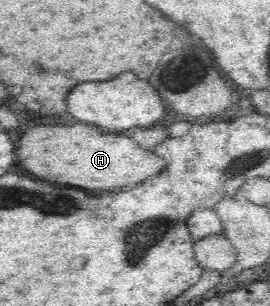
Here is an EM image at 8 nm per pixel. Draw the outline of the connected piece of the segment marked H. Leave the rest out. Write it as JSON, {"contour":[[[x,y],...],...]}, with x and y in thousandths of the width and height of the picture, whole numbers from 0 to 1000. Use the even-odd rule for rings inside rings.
{"contour":[[[319,405],[104,418],[67,464],[67,523],[81,523],[89,542],[111,542],[96,556],[156,588],[326,621],[422,621],[519,601],[585,575],[622,542],[619,523],[563,490],[519,484],[493,451],[422,444]]]}

